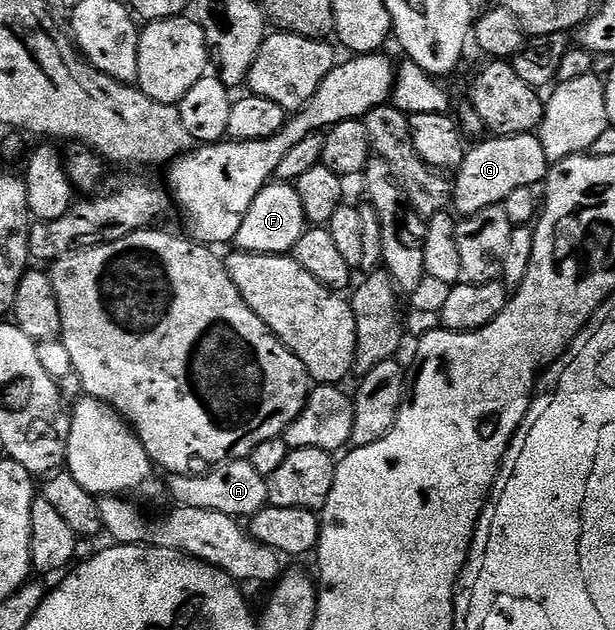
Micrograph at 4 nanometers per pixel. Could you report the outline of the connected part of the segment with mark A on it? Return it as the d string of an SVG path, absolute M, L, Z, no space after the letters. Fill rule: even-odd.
M235 458L229 462L215 465L207 474L194 474L187 472L175 474L168 482L168 494L175 498L178 506L188 508L204 508L205 510L215 510L224 512L224 516L239 520L249 520L255 514L266 509L268 505L268 484L266 478L252 468L249 460Z

